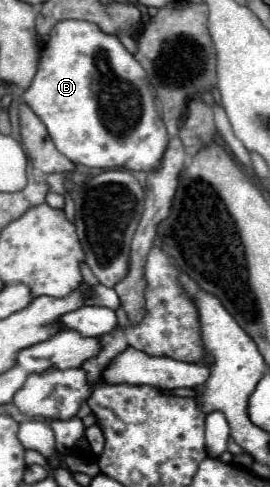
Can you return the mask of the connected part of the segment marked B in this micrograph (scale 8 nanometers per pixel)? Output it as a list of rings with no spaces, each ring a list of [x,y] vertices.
[[[67,19],[53,27],[51,39],[43,49],[39,71],[31,87],[23,91],[23,101],[45,123],[55,147],[77,165],[155,171],[155,167],[159,167],[159,159],[163,159],[163,151],[167,149],[165,123],[161,119],[155,91],[147,83],[147,73],[115,35],[99,31],[99,27],[89,21]]]

